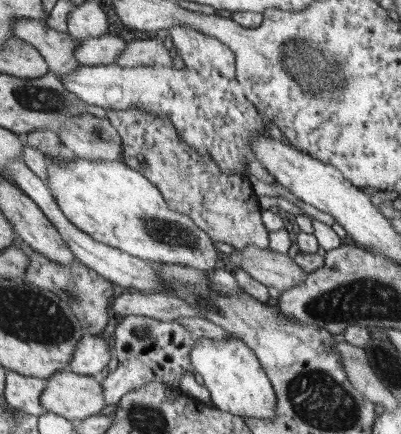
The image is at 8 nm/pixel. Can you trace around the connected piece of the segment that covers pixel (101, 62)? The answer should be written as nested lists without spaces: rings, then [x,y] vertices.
[[[105,34],[101,38],[83,38],[79,40],[73,56],[79,66],[107,66],[117,62],[125,52],[127,44],[115,34]]]

